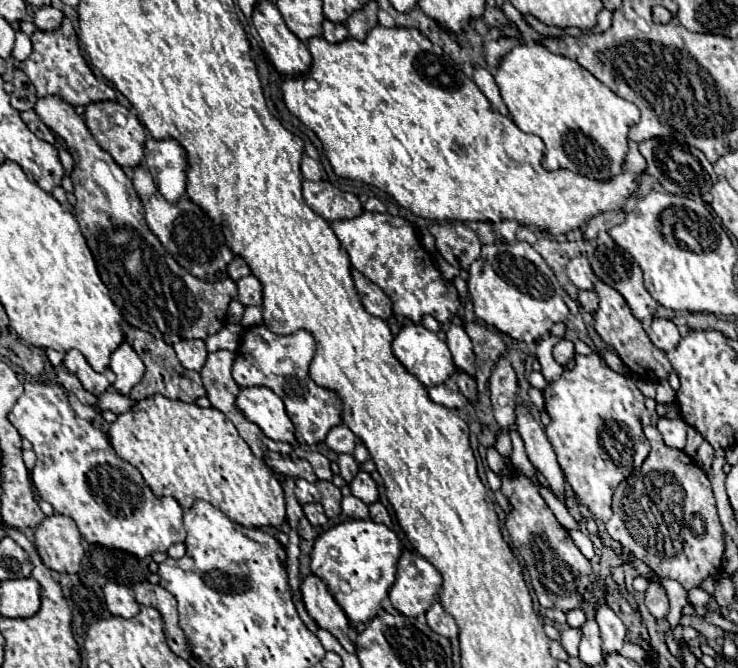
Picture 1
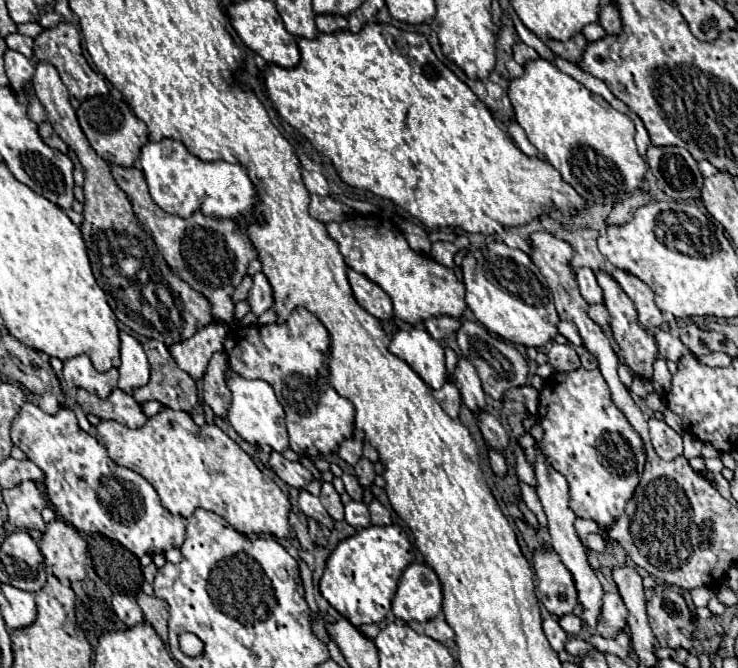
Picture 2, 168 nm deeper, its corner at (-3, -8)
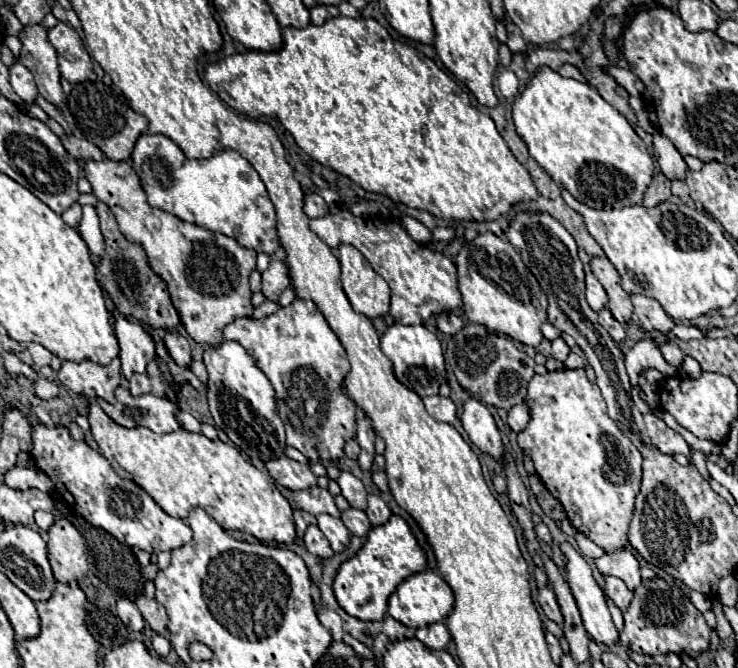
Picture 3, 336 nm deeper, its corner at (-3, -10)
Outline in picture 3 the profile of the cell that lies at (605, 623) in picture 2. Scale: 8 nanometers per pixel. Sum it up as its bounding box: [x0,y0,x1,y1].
[606,576,632,612]

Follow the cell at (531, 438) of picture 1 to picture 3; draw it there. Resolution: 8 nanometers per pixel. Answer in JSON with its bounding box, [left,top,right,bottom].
[560,544,618,648]

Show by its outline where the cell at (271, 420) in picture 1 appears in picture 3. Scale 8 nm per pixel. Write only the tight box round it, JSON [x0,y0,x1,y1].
[204,340,286,462]

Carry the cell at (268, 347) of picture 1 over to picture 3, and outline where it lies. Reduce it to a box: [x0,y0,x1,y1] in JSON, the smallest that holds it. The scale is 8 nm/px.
[224,298,356,460]

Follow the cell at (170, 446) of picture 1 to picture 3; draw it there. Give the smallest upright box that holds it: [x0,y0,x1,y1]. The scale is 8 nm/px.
[88,402,296,546]

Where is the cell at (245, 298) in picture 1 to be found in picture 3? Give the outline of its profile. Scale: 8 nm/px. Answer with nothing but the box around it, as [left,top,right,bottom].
[262,260,290,300]

